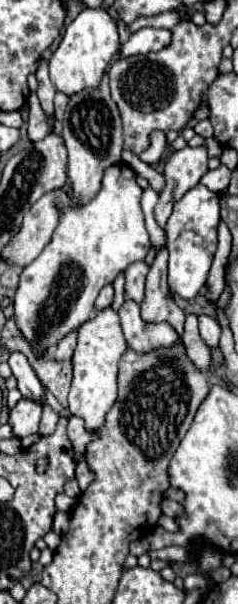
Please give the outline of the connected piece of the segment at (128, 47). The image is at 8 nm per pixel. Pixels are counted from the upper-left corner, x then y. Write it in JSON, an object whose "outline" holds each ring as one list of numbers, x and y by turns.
{"outline":[[142,28,134,32,128,42,122,44,120,48,120,58,128,56,138,56,138,54,148,54,148,52,158,52,166,44,170,44,170,30,156,30,156,28]]}

